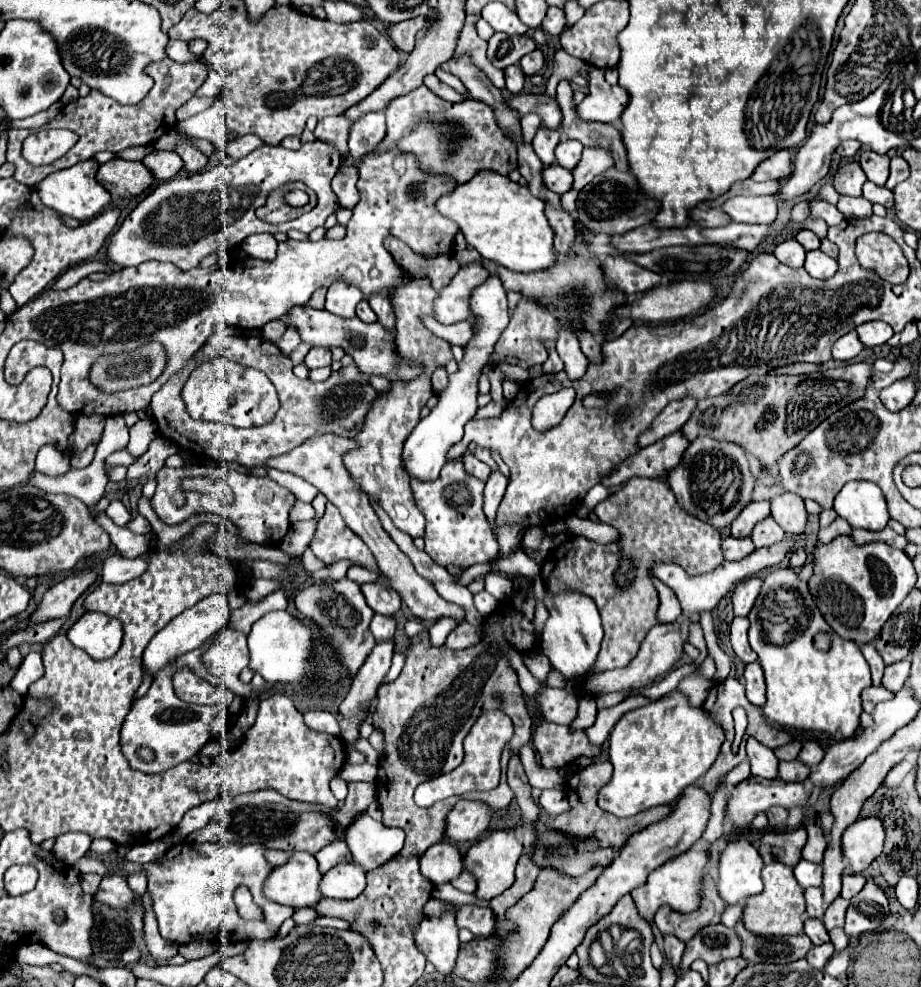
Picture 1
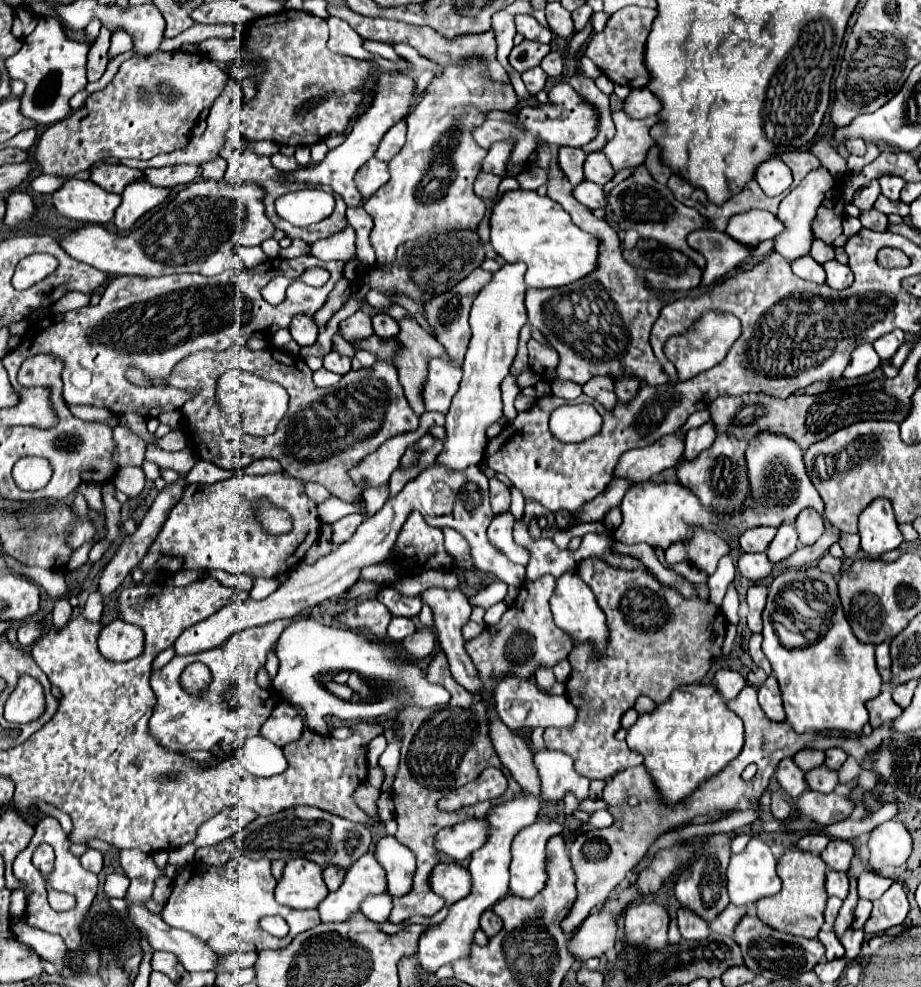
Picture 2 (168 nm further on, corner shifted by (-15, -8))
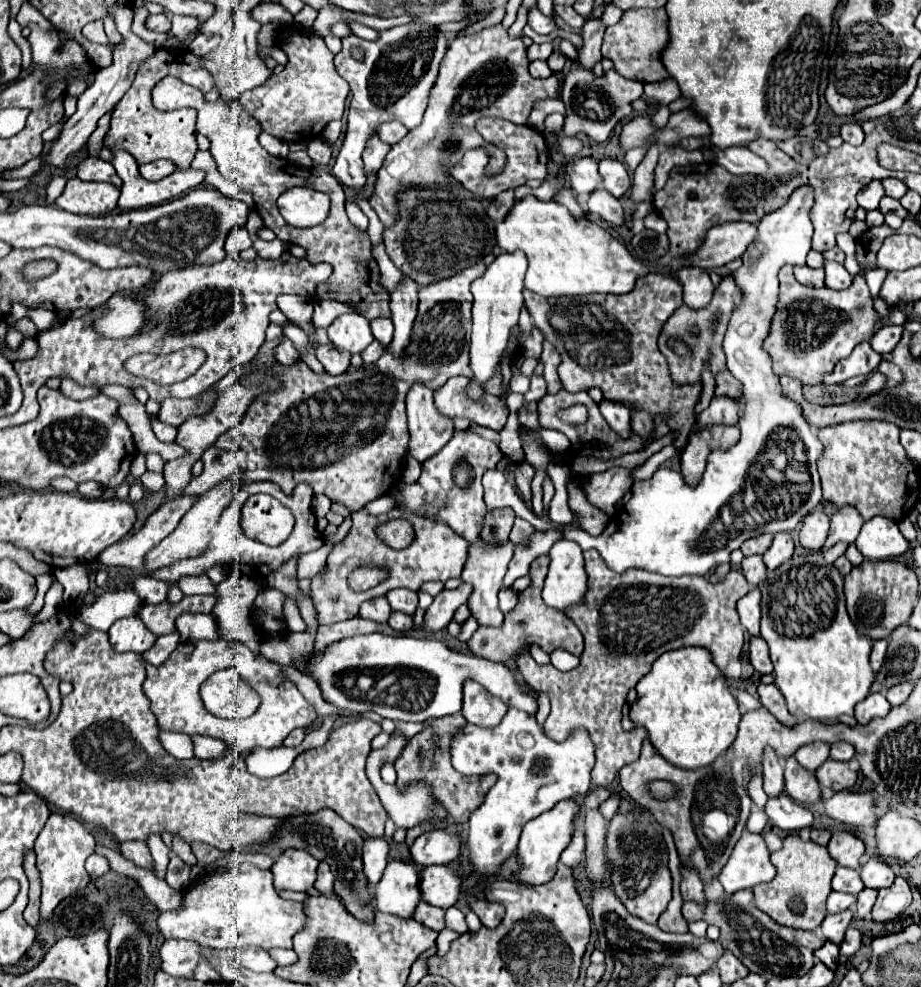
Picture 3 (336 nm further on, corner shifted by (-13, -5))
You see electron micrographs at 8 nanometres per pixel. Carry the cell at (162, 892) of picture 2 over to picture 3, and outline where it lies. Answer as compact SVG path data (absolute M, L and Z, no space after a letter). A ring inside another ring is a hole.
M157 833L149 835L147 845L149 845L151 855L153 855L153 859L155 859L155 867L153 867L153 869L155 869L155 875L157 875L159 879L163 879L171 851L169 851L169 847L165 847L165 843L161 841L161 835L157 835Z

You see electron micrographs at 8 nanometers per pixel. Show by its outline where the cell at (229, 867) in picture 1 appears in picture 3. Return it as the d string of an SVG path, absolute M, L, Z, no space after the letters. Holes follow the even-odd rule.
M243 863L237 869L229 869L223 875L205 875L203 881L197 881L195 885L189 887L183 899L183 907L177 911L161 913L159 915L159 929L161 933L169 939L191 939L197 941L203 947L211 949L241 949L245 945L261 945L263 949L291 949L291 939L301 929L305 921L303 905L295 901L285 901L277 895L273 889L273 875L271 871L261 871L255 865Z

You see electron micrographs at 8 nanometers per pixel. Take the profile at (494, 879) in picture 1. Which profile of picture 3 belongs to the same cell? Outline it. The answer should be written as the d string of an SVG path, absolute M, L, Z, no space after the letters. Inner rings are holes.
M565 799L565 801L557 803L549 813L543 813L541 817L529 821L529 825L523 827L523 833L519 839L519 849L517 849L519 859L521 859L519 861L521 869L517 873L513 873L515 881L529 883L529 885L543 885L555 875L559 857L573 839L573 831L575 831L573 823L575 823L577 815L581 815L581 805L573 799Z

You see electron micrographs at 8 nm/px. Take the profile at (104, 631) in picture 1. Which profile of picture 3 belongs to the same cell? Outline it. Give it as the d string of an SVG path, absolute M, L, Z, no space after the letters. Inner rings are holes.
M137 615L119 619L109 629L109 641L115 651L143 653L153 647L155 639L157 637L145 627L145 623Z

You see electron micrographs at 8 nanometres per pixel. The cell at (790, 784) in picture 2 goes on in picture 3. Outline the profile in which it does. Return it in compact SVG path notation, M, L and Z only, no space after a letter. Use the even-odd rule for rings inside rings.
M789 757L785 763L785 791L797 803L819 803L821 801L821 785L815 773L803 769L795 757Z

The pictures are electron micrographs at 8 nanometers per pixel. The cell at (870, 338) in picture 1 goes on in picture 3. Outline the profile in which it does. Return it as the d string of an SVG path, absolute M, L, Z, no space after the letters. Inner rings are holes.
M889 325L889 327L879 329L879 331L871 337L871 347L873 347L879 355L891 353L891 351L895 349L895 345L899 343L899 339L901 339L901 331L903 331L903 327L899 327L899 325Z

